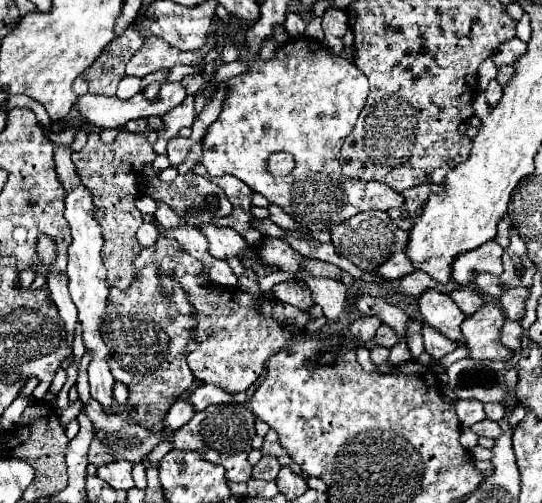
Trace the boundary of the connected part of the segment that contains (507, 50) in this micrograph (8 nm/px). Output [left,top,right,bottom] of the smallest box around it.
[494,38,526,66]

